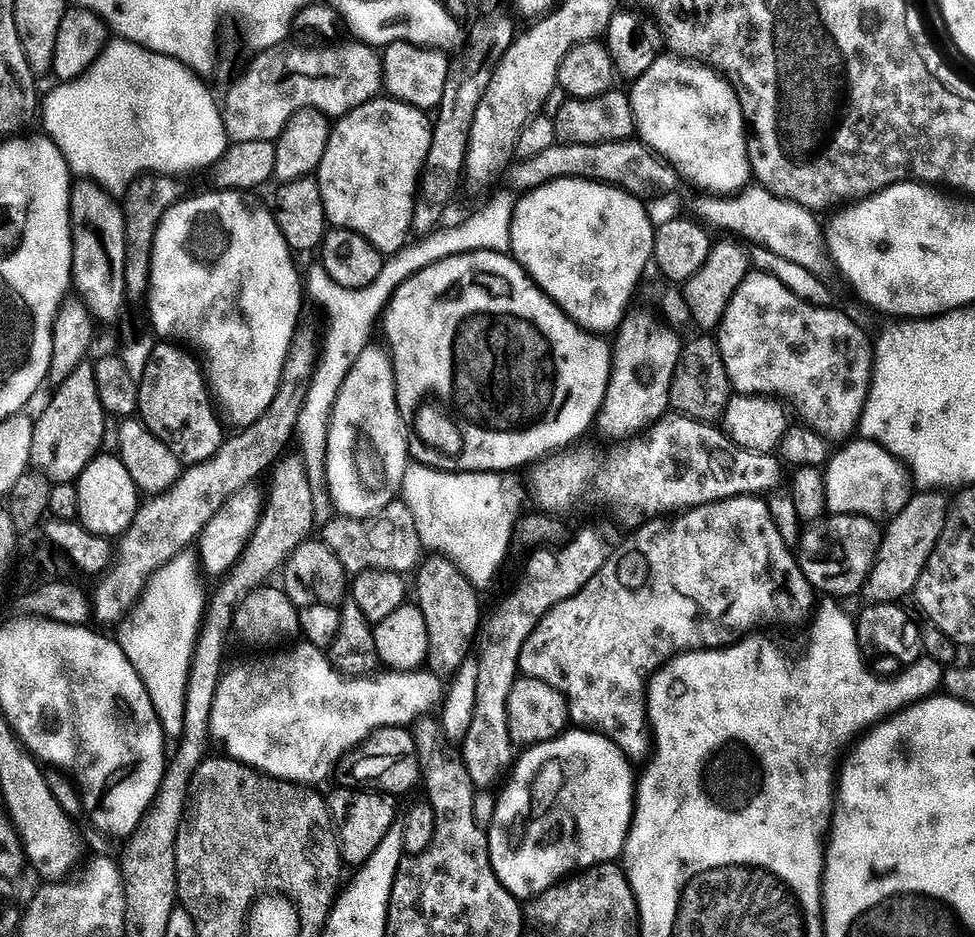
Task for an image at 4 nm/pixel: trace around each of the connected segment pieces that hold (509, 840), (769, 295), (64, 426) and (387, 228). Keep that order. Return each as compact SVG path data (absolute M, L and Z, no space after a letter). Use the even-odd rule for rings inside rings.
M569 730L558 739L529 747L525 752L528 753L521 760L519 757L511 769L512 781L496 804L492 828L490 824L487 829L494 870L502 886L521 902L527 902L531 896L543 897L545 892L581 870L619 861L632 828L636 803L633 765L623 750L605 736L591 730Z
M753 271L742 282L742 286L738 286L738 290L734 294L734 298L730 298L730 306L726 310L726 314L722 318L718 329L718 345L720 349L721 360L725 366L725 372L729 376L731 387L735 389L741 396L766 396L769 398L785 398L788 396L796 403L800 410L800 416L807 427L815 429L824 435L825 439L830 442L840 440L847 441L849 438L857 435L860 427L860 419L864 413L864 407L868 401L868 391L872 389L872 365L874 363L874 344L868 336L847 316L844 312L835 312L835 307L819 308L816 305L810 305L802 298L796 297L790 289L782 284L778 278L768 275L762 271Z
M85 362L78 366L78 370L74 370L74 374L70 374L70 378L66 378L66 382L62 382L55 389L56 392L52 396L52 401L44 408L44 413L40 417L35 417L34 427L33 427L33 448L32 448L32 461L31 463L37 468L40 467L46 475L49 476L49 481L55 482L57 484L67 484L69 482L75 482L79 480L80 475L86 470L86 466L90 466L90 462L95 460L97 456L101 455L102 449L100 448L104 444L104 409L106 409L106 404L101 397L99 392L98 382L96 381L96 370L91 363Z
M377 98L339 117L332 124L330 142L326 154L322 154L318 179L322 190L322 202L333 229L357 232L385 257L405 250L412 224L416 220L418 189L421 175L429 163L428 152L434 143L433 121L427 120L419 108L391 98Z

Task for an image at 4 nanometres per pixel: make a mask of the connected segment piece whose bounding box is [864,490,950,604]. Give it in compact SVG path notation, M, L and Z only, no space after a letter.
M924 490L915 493L907 506L897 516L891 519L888 528L885 527L881 537L879 558L872 568L871 574L864 587L864 595L869 603L892 604L903 601L915 591L918 578L926 562L941 540L942 531L948 521L950 500L938 490Z

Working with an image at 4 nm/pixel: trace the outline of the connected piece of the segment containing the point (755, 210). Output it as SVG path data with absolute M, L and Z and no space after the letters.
M749 186L735 194L700 194L697 197L695 219L709 229L721 228L724 234L731 234L796 264L809 265L812 258L818 257L820 252L822 254L817 217L793 200L778 198L759 186Z

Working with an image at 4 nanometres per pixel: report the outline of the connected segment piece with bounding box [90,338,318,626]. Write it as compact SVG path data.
M303 338L292 341L292 349L288 352L288 360L282 370L282 378L278 390L274 394L274 402L250 425L241 427L237 436L229 435L220 447L206 462L185 467L180 473L178 482L170 490L166 490L160 496L145 499L136 512L134 522L123 536L119 537L118 547L114 552L114 559L106 572L95 581L96 589L90 592L91 615L95 623L123 625L128 620L130 613L139 605L144 591L148 589L148 581L156 572L163 572L168 564L179 552L184 552L188 547L195 545L200 535L206 530L210 518L226 506L234 494L238 494L244 488L251 488L257 482L260 475L267 473L275 465L276 461L288 450L288 443L300 424L300 415L308 404L308 395L312 392L312 380L317 379L318 352L312 349Z

